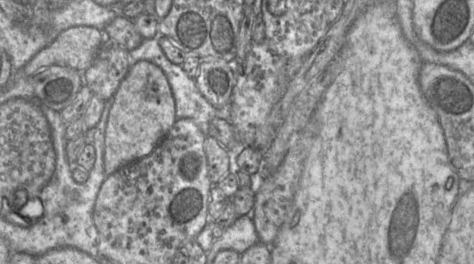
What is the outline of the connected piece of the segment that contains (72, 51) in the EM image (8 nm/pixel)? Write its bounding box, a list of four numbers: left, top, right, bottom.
[16,26,105,77]

